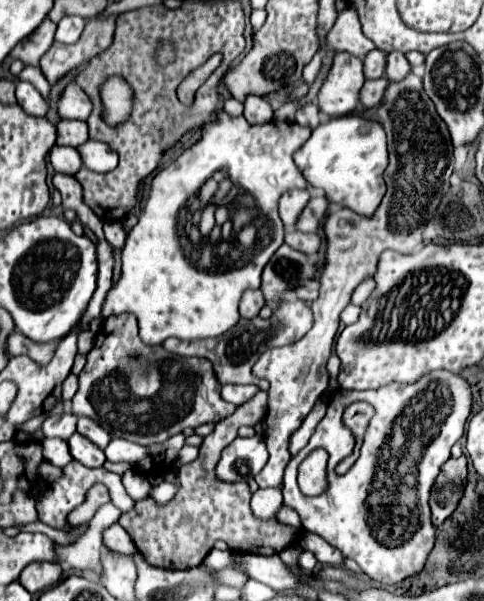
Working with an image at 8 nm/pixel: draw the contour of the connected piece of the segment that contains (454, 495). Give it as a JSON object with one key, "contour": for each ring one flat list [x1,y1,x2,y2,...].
{"contour":[[461,455,459,459,449,459,441,467,441,473,435,479,435,485,431,487,429,507,433,525,441,525,457,507,463,489,467,483,467,459]]}

